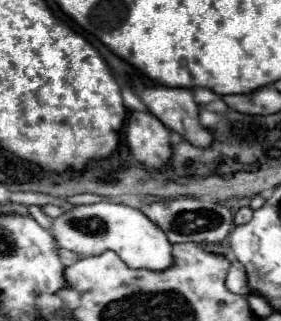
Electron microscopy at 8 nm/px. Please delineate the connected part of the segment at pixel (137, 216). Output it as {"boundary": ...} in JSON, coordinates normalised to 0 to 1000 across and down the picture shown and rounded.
{"boundary":[[[310,636],[310,642],[267,642],[253,654],[231,654],[224,673],[189,685],[189,735],[203,760],[231,779],[253,779],[288,798],[352,798],[352,785],[402,779],[416,798],[473,841],[523,835],[537,847],[580,847],[623,822],[623,804],[609,798],[616,760],[580,735],[573,710],[552,710],[523,673],[495,648],[438,642],[438,636]]]}

